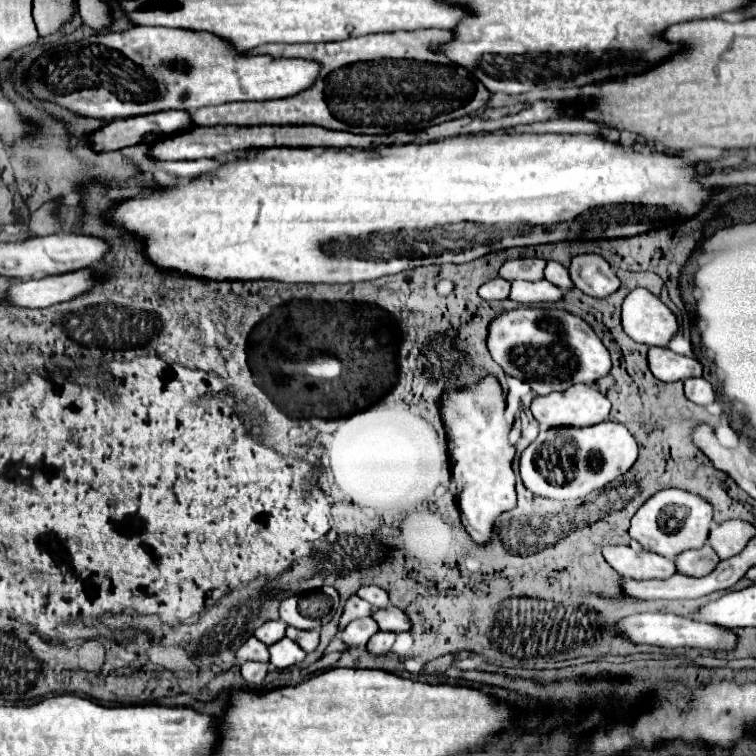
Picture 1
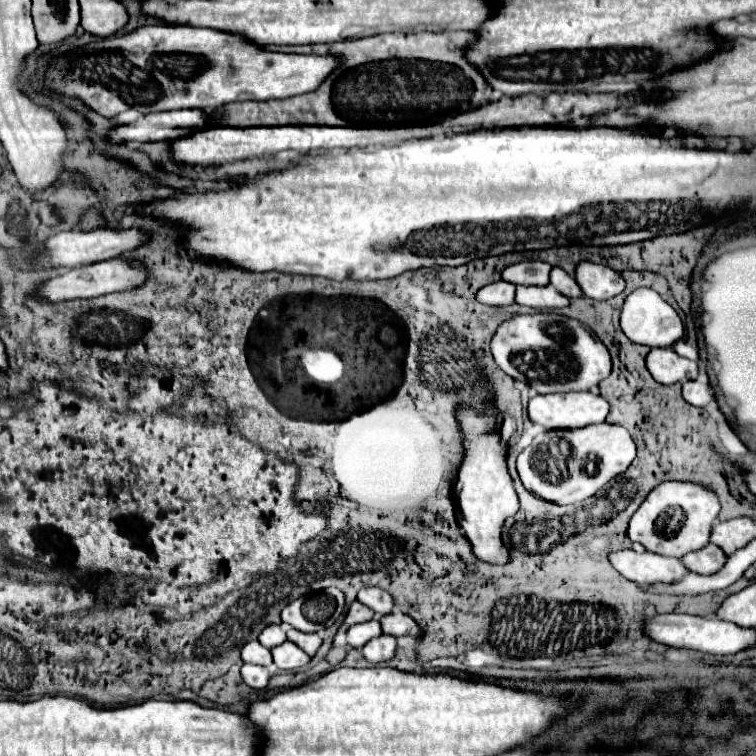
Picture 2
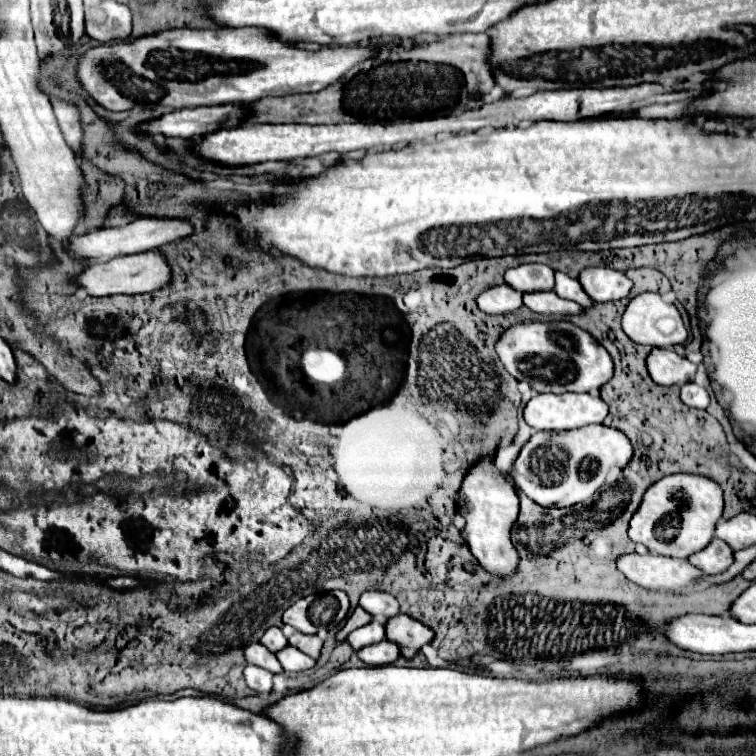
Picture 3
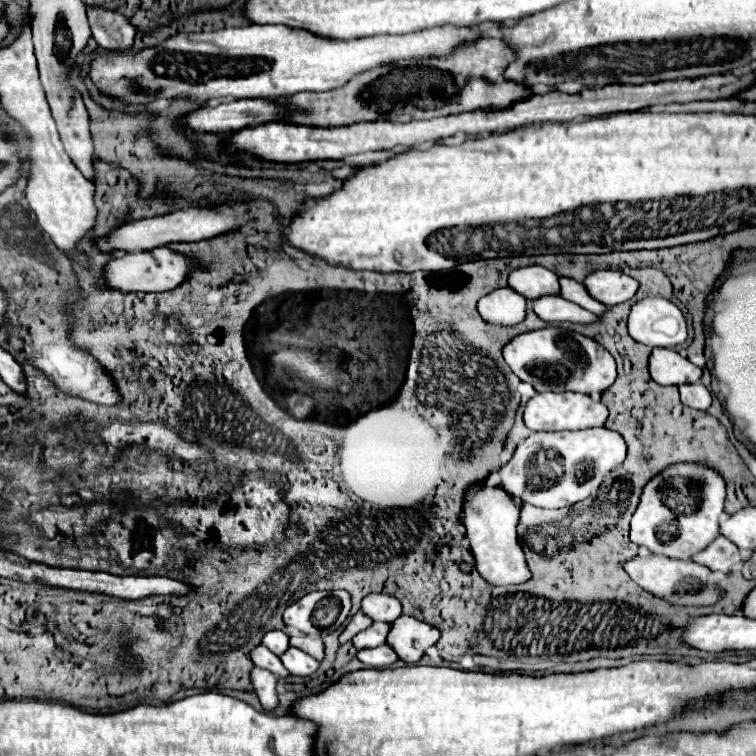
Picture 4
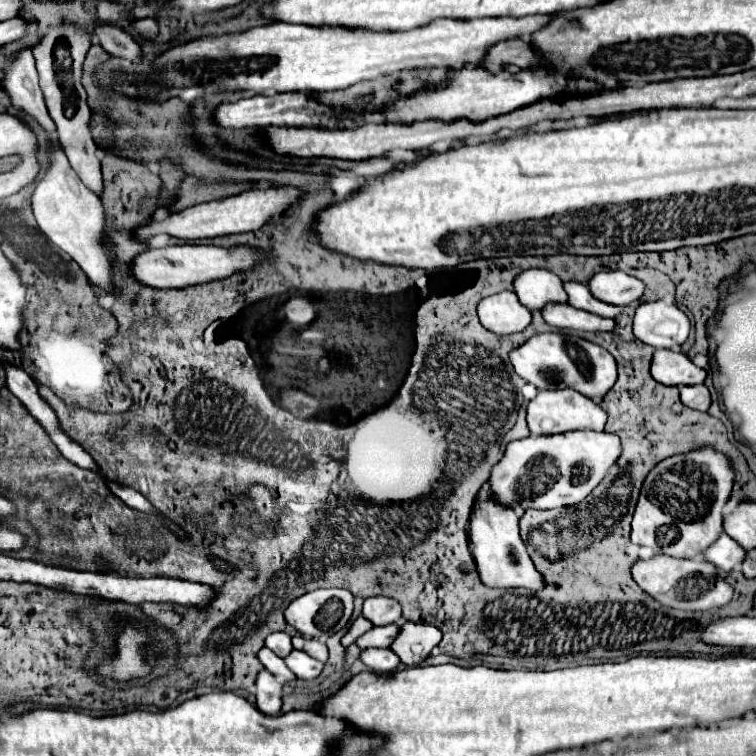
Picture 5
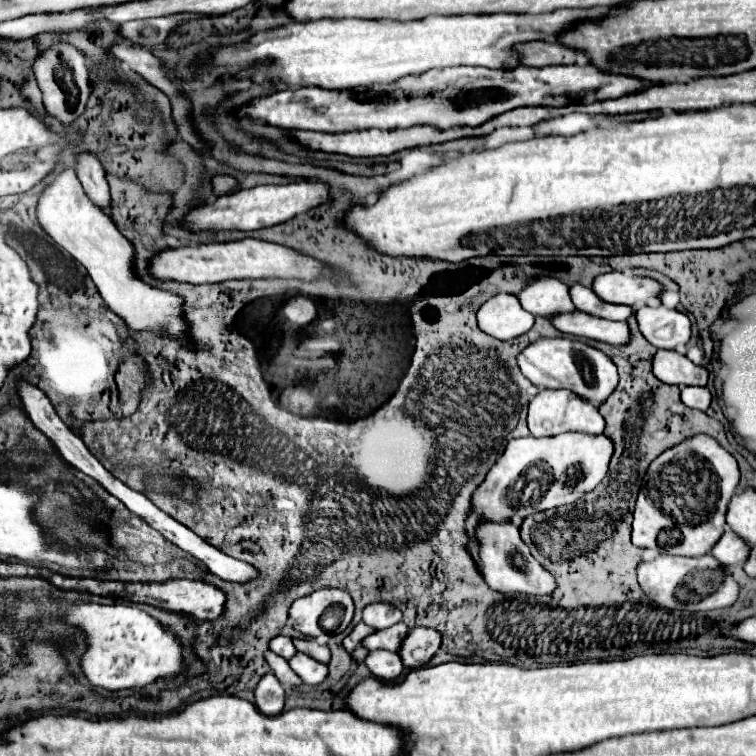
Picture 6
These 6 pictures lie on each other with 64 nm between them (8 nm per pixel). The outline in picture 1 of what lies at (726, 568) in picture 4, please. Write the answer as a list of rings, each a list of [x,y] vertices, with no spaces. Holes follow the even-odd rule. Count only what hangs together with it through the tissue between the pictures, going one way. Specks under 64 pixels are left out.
[[[706,544],[704,548],[698,548],[698,550],[680,552],[674,558],[674,564],[676,564],[678,574],[702,578],[708,572],[712,572],[712,568],[718,564],[718,560],[716,560],[716,552],[712,552],[712,548],[708,548],[708,544]]]

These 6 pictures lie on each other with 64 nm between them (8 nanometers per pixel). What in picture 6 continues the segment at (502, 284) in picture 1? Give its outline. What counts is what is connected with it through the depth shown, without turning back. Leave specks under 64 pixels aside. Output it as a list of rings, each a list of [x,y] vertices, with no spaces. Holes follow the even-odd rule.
[[[496,294],[478,310],[478,326],[498,340],[522,336],[532,328],[532,324],[534,316],[524,312],[514,294]]]

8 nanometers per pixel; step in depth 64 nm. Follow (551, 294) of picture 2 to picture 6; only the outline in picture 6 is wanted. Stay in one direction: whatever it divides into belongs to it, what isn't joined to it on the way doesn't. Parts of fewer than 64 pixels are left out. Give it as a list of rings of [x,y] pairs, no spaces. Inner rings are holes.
[[[562,312],[550,316],[554,328],[570,336],[586,336],[594,340],[602,340],[608,344],[626,344],[628,342],[628,326],[626,322],[612,322],[604,318],[590,316],[586,312]]]

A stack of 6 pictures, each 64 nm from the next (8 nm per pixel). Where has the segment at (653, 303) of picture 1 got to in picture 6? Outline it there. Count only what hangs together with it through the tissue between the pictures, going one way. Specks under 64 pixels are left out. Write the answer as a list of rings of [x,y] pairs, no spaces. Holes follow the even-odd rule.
[[[642,306],[636,312],[638,330],[656,348],[674,350],[690,340],[690,318],[680,310],[660,306]]]

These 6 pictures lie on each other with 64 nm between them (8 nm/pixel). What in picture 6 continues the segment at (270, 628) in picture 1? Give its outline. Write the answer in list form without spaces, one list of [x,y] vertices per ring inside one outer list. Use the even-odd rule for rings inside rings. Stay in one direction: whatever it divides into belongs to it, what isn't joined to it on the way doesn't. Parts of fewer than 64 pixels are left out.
[[[274,636],[270,640],[270,650],[276,652],[278,656],[286,658],[286,660],[290,660],[294,656],[294,652],[296,652],[296,648],[292,644],[292,638],[288,638],[288,636]]]

